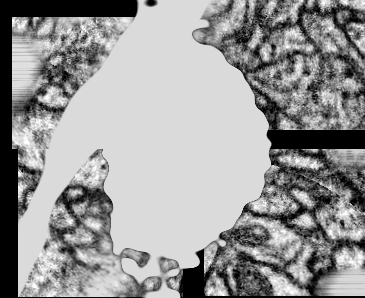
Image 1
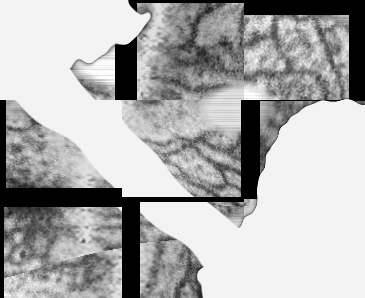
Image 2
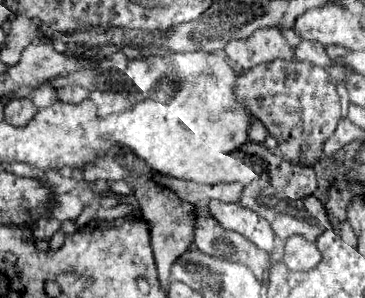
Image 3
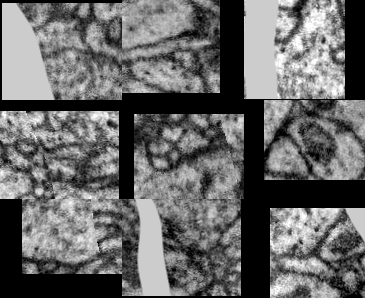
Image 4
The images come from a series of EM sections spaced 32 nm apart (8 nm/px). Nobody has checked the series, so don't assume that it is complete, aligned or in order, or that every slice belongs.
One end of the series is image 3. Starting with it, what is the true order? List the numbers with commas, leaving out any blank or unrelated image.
3, 4, 1, 2

